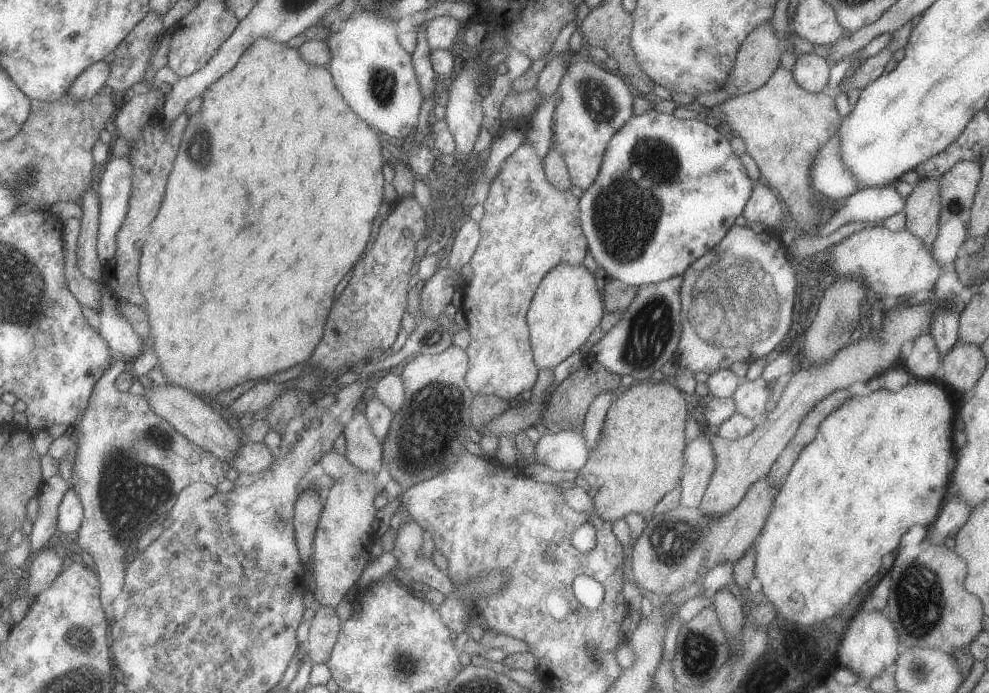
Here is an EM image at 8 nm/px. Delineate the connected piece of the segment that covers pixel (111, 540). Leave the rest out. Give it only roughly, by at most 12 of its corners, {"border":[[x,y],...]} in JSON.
{"border":[[114,363],[78,424],[80,547],[104,608],[180,494],[229,466],[125,393]]}

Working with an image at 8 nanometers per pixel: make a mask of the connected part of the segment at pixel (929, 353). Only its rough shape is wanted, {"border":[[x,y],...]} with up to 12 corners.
{"border":[[920,333],[904,366],[932,379],[942,356],[931,334]]}

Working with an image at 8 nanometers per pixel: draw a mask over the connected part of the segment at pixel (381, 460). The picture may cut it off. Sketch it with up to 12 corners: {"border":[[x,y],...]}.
{"border":[[367,412],[345,430],[346,456],[366,472],[385,466],[385,443]]}

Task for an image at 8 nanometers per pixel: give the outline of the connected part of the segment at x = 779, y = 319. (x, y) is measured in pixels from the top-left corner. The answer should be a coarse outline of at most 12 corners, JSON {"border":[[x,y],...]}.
{"border":[[734,224],[684,272],[676,362],[713,375],[788,334],[787,237]]}

